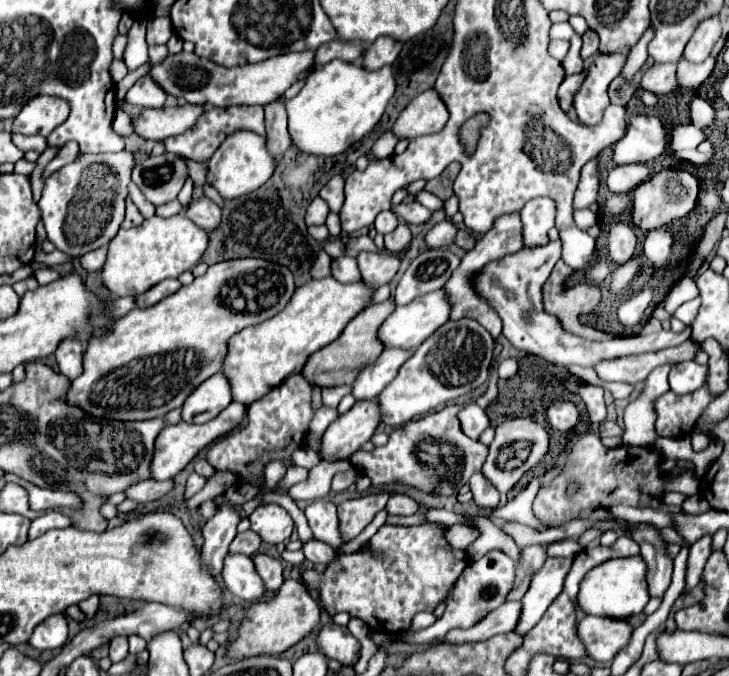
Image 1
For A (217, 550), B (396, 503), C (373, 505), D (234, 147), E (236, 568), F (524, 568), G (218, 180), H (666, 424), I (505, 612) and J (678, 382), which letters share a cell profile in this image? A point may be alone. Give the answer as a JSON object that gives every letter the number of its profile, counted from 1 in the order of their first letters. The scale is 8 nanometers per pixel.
{"A":1,"B":2,"C":3,"D":4,"E":5,"F":6,"G":4,"H":7,"I":8,"J":9}

